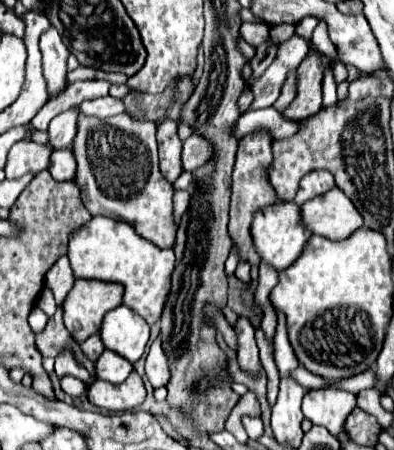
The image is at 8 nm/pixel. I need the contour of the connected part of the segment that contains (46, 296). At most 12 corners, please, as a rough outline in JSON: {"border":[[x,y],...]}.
{"border":[[49,287],[43,289],[39,297],[39,307],[47,315],[55,313],[53,293]]}

